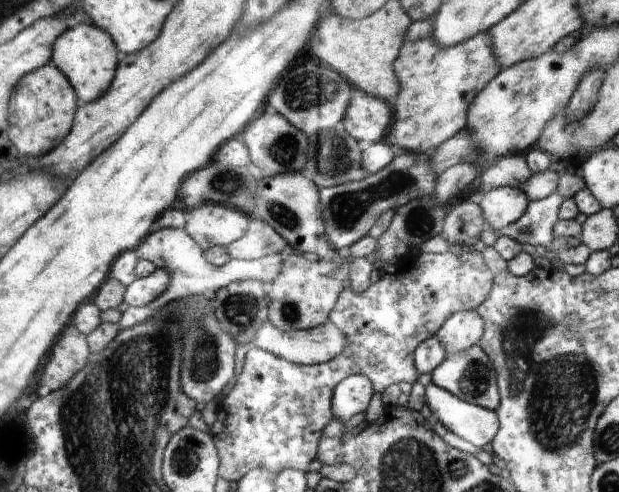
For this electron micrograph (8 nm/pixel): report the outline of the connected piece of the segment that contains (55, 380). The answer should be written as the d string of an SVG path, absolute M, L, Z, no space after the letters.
M74 325L68 327L68 333L56 343L54 357L44 371L44 383L52 389L64 389L88 363L92 351L88 345L88 337L82 335Z

